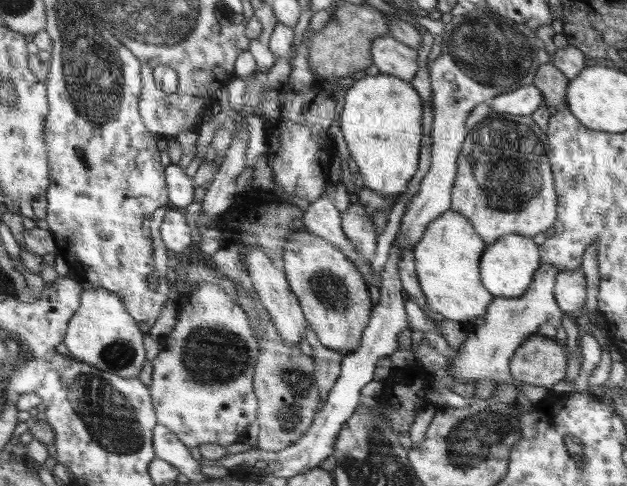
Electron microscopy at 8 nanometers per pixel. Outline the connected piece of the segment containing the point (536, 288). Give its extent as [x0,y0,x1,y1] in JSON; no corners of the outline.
[447,264,564,404]

